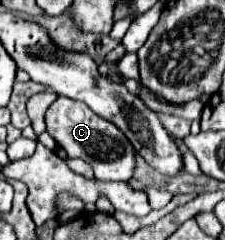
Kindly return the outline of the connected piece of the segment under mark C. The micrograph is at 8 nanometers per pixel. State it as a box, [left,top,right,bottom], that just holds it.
[45,96,135,180]

